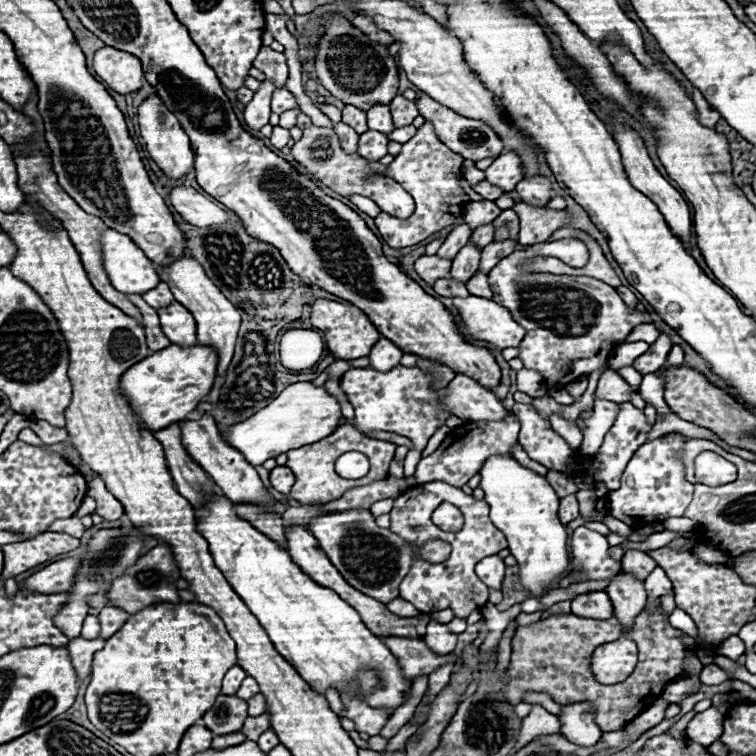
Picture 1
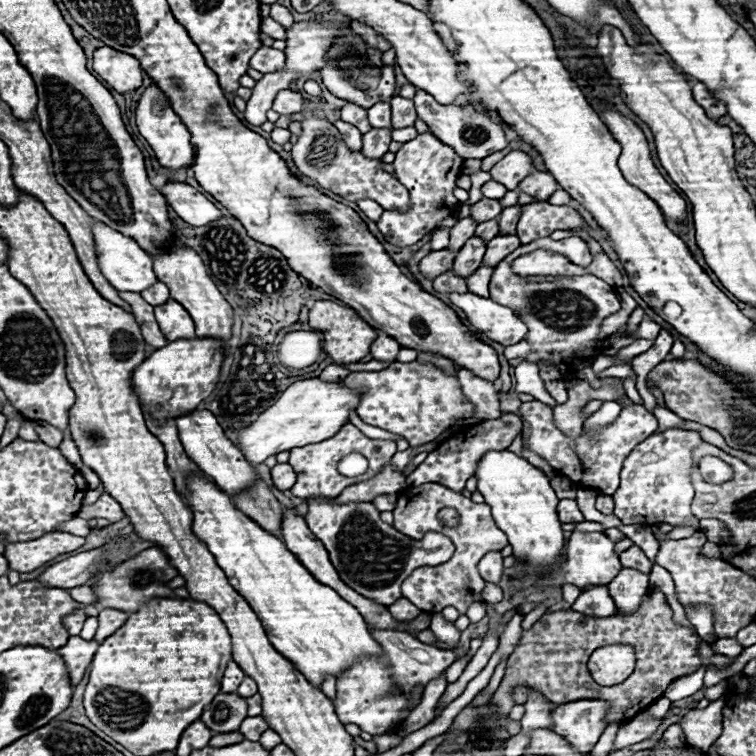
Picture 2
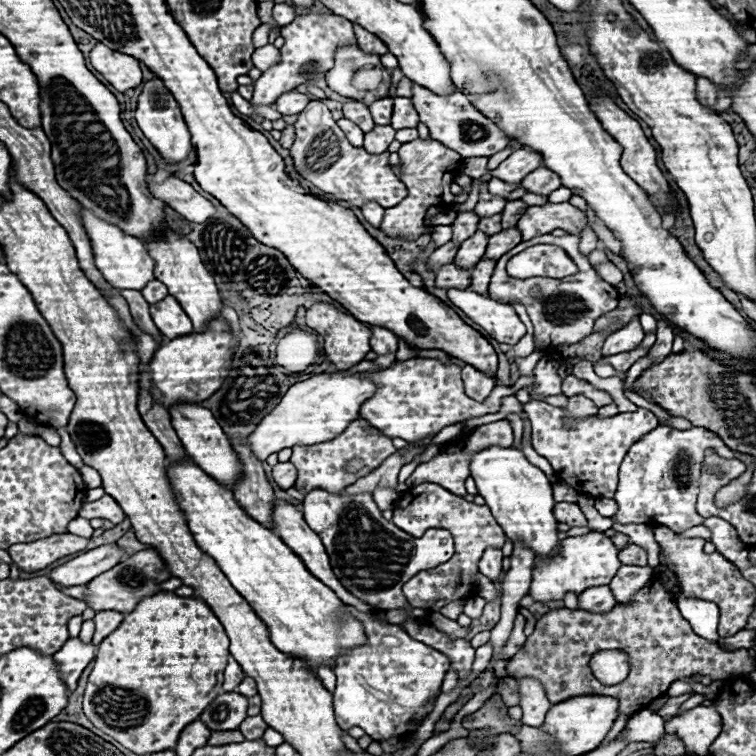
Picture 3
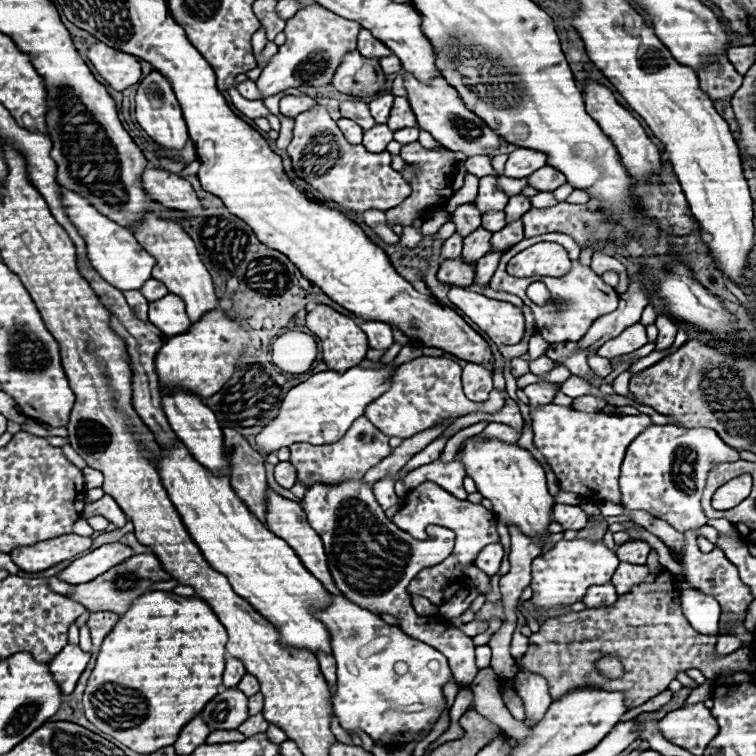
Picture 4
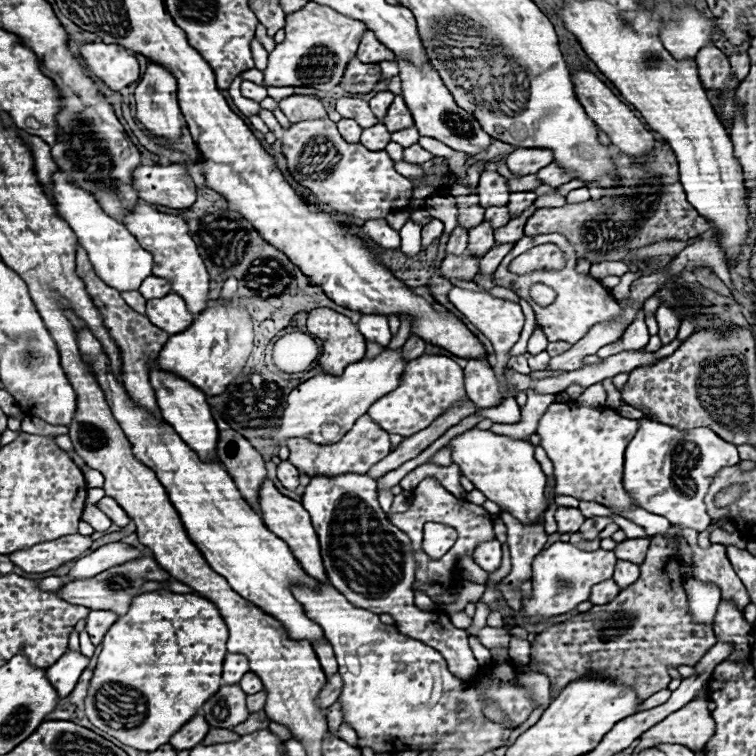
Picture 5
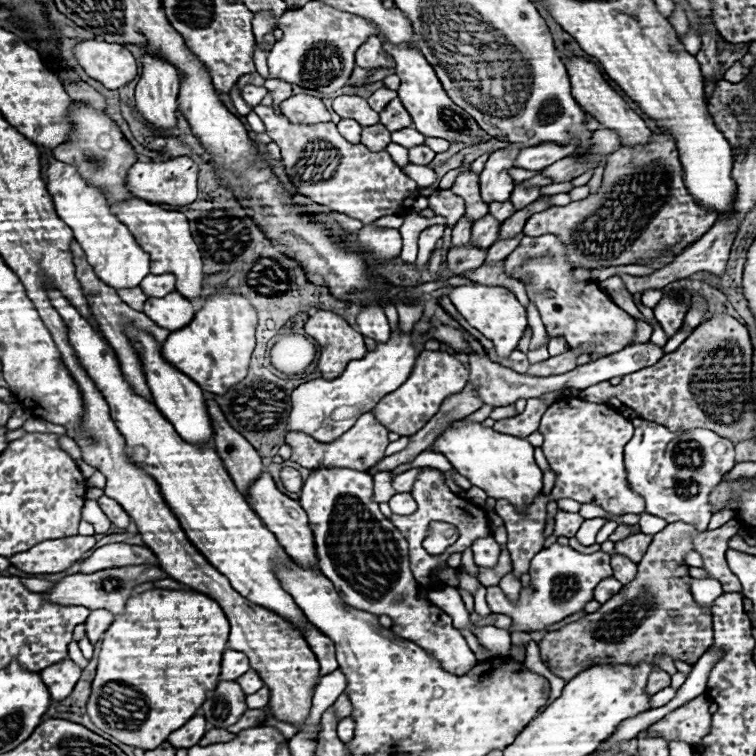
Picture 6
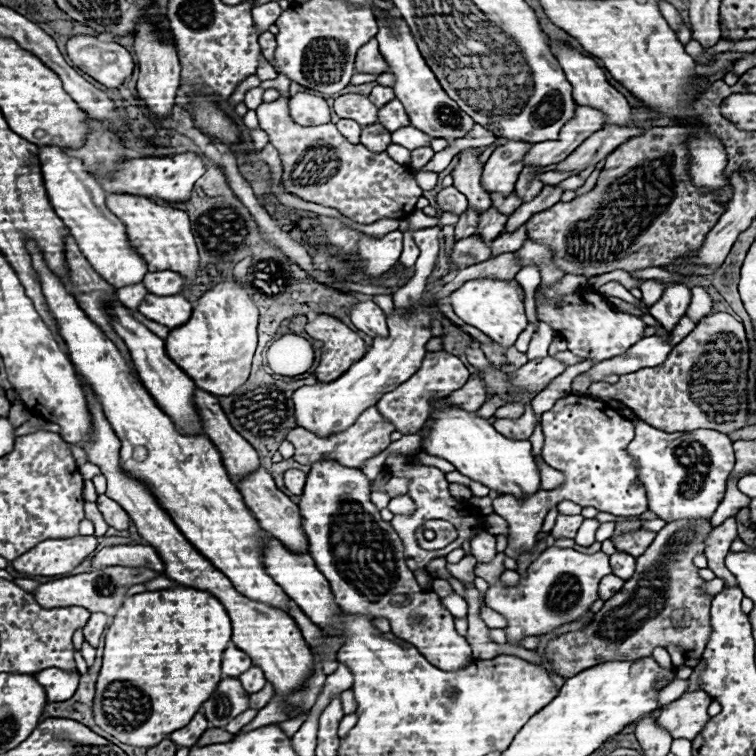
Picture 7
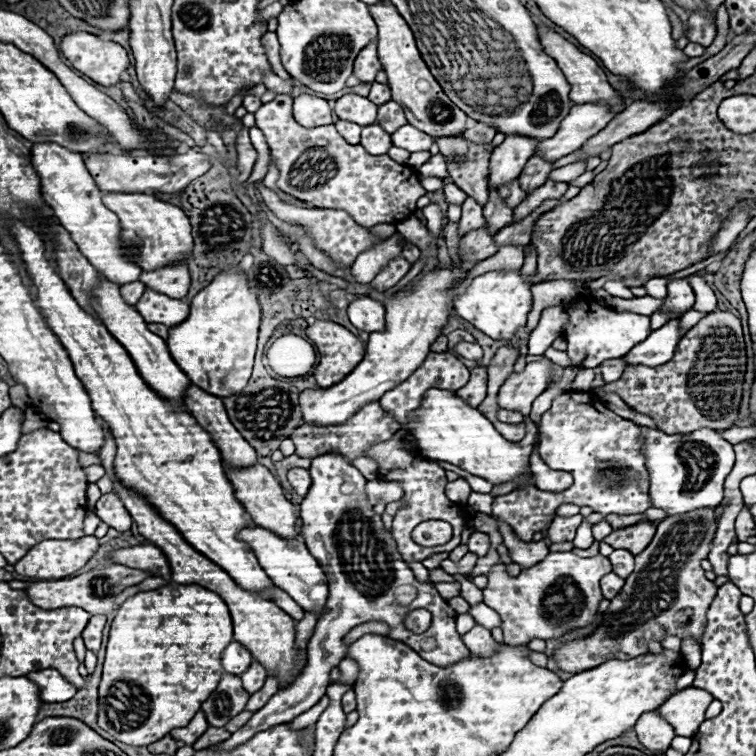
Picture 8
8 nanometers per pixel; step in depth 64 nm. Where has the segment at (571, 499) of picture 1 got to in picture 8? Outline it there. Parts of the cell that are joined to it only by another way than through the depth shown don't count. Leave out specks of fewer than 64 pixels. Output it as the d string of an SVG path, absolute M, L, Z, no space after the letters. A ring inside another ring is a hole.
M576 514L576 516L570 516L570 518L562 518L562 516L556 516L550 530L548 530L548 538L552 542L566 542L566 540L574 540L574 534L576 534L576 528L580 526L582 522L582 516Z

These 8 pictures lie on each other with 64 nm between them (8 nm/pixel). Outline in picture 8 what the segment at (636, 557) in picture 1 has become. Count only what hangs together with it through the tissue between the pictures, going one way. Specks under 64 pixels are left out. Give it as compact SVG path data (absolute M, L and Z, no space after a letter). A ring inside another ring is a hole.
M646 520L628 528L614 530L610 536L604 538L604 542L608 542L612 548L624 548L632 554L640 554L648 546L648 542L652 542L654 534L656 534L656 528L652 526L652 522Z

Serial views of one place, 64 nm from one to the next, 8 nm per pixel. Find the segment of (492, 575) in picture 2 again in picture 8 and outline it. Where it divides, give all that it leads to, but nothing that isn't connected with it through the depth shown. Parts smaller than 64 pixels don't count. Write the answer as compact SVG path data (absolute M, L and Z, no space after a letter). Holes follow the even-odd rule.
M474 532L468 540L468 550L478 556L486 556L490 552L490 536L484 532Z

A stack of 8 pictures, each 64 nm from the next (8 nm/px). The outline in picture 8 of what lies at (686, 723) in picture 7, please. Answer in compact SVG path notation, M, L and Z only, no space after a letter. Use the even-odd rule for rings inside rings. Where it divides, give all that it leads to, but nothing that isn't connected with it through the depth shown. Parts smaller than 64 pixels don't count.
M686 688L670 696L660 708L660 716L674 728L676 736L692 738L700 724L706 720L704 712L714 698L700 688Z

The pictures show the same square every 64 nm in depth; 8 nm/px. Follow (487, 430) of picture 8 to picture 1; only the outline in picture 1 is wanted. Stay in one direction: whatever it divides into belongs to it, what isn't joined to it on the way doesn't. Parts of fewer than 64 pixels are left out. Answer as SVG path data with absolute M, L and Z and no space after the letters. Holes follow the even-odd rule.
M512 456L488 458L480 474L484 500L490 504L490 520L508 538L508 550L516 558L522 588L530 588L530 596L544 596L570 570L568 532L556 516L556 492L544 476L520 466Z

